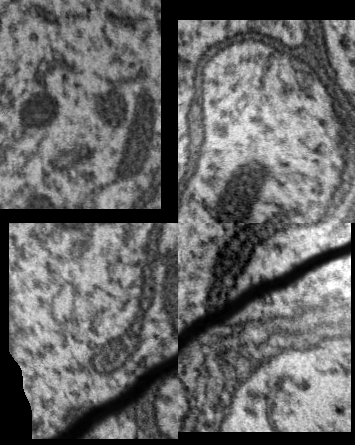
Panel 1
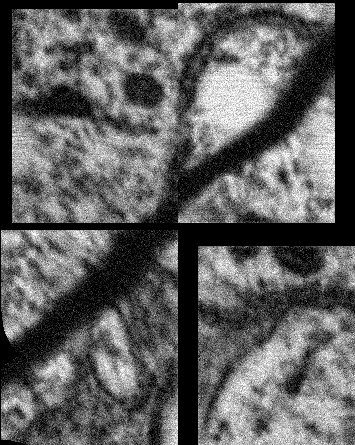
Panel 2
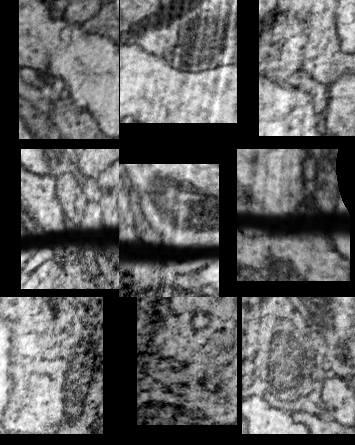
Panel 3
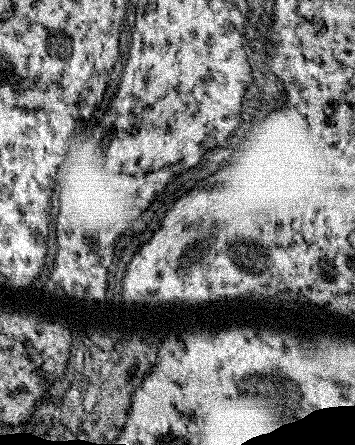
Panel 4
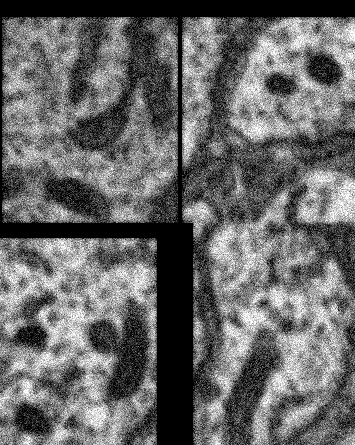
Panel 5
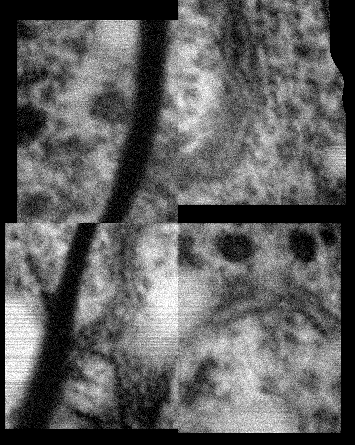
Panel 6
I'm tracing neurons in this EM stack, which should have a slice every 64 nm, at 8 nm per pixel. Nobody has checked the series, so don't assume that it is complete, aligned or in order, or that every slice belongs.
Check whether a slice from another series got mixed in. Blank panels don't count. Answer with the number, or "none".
3

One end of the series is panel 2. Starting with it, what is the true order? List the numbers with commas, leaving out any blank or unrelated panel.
2, 4, 6, 1, 5

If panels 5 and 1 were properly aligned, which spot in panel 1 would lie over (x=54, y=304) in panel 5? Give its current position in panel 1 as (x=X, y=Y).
(x=65, y=68)

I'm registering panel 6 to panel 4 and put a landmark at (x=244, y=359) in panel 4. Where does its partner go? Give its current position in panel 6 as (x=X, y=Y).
(x=215, y=422)

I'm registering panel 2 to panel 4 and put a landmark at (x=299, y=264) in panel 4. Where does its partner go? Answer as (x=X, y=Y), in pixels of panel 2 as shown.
(x=350, y=265)

